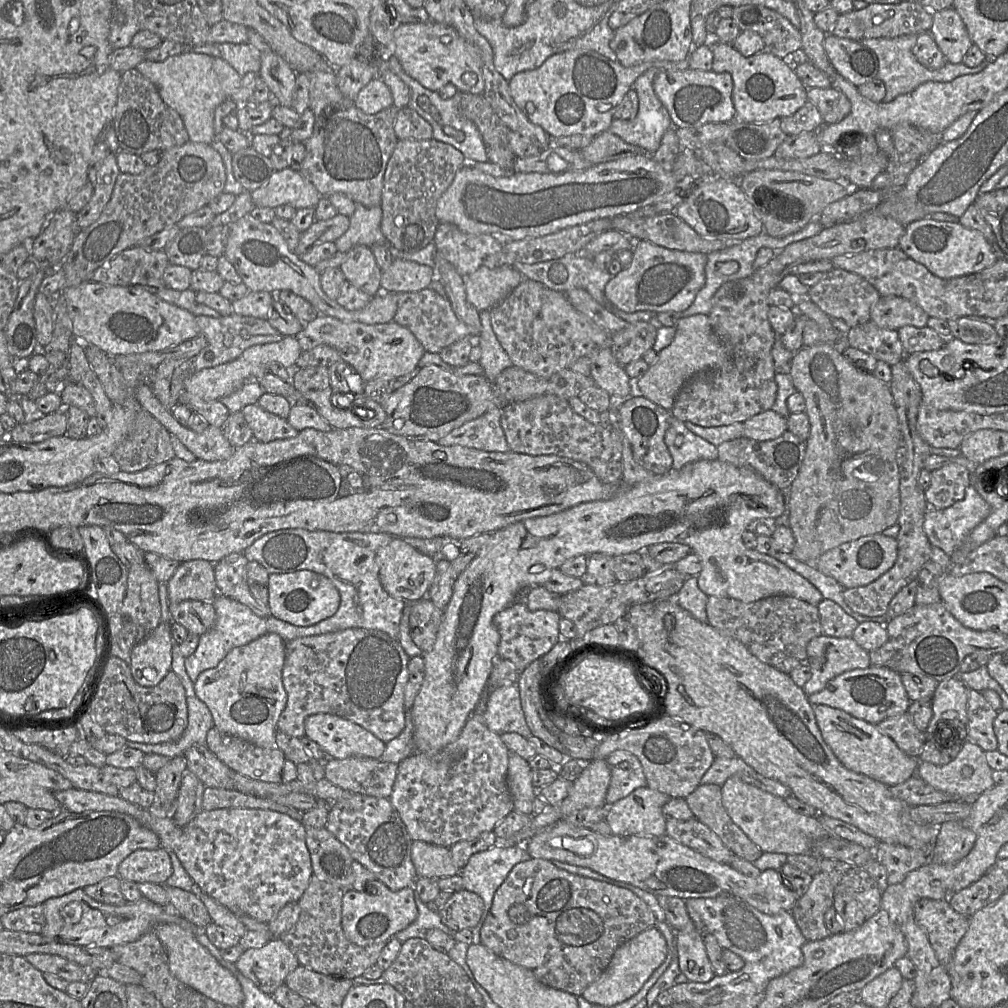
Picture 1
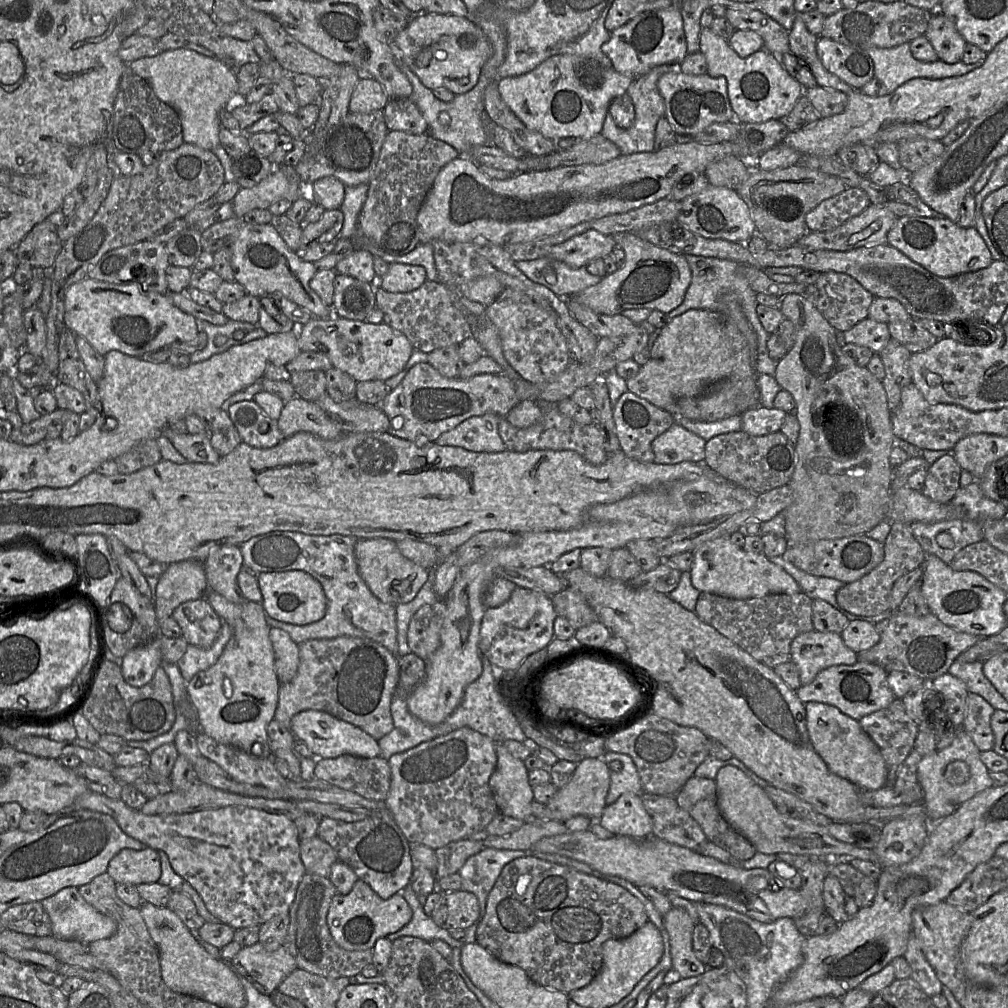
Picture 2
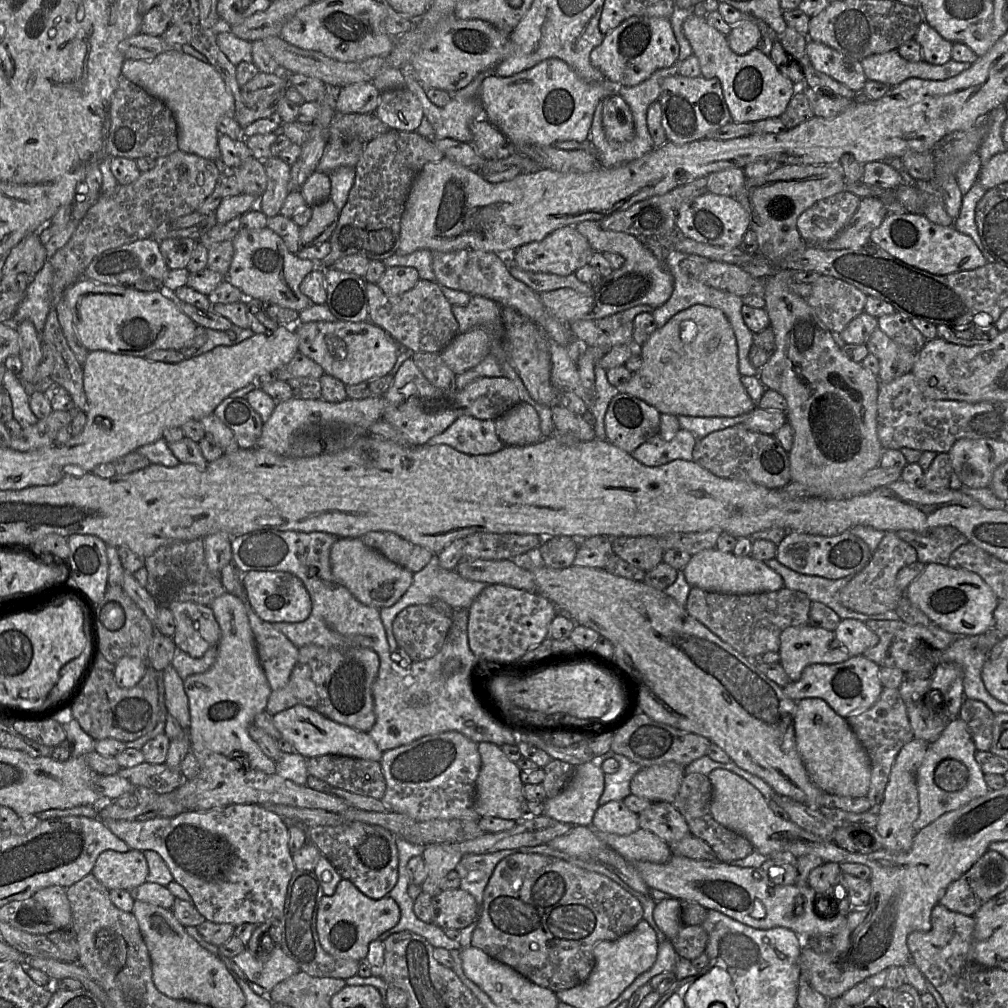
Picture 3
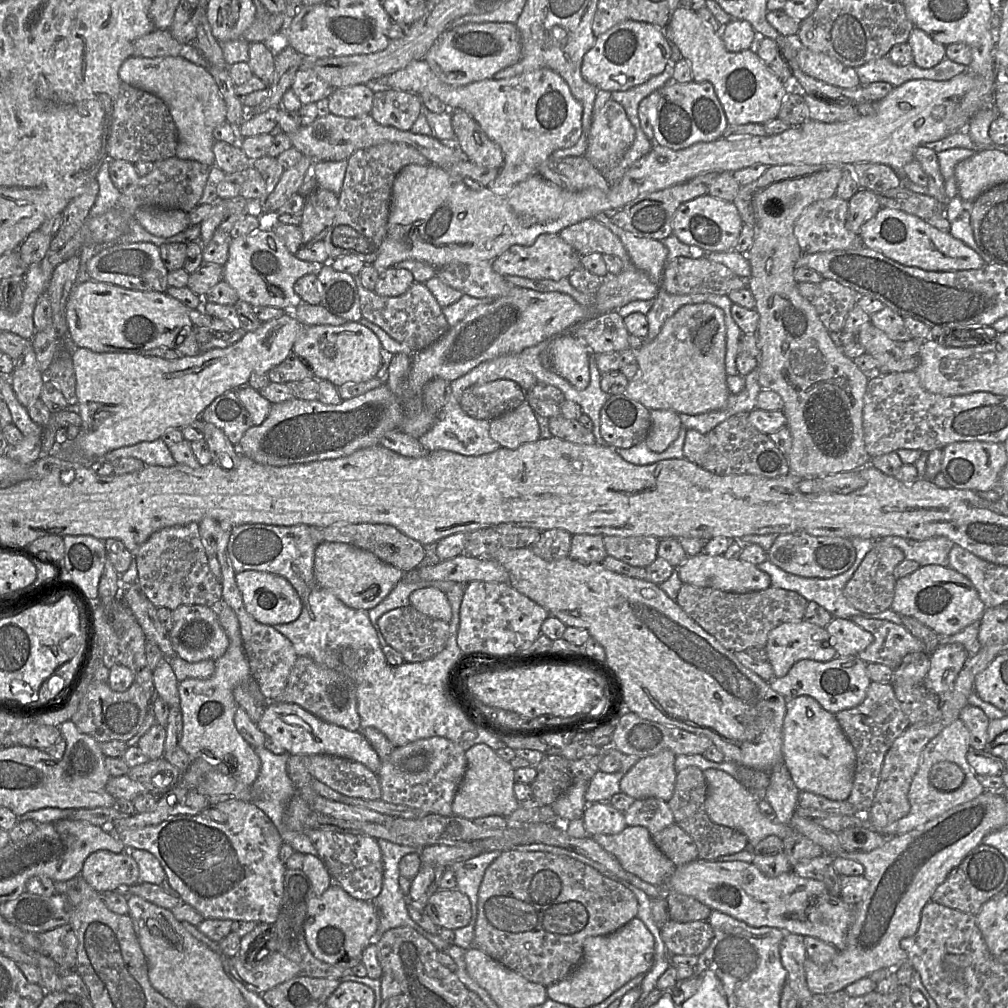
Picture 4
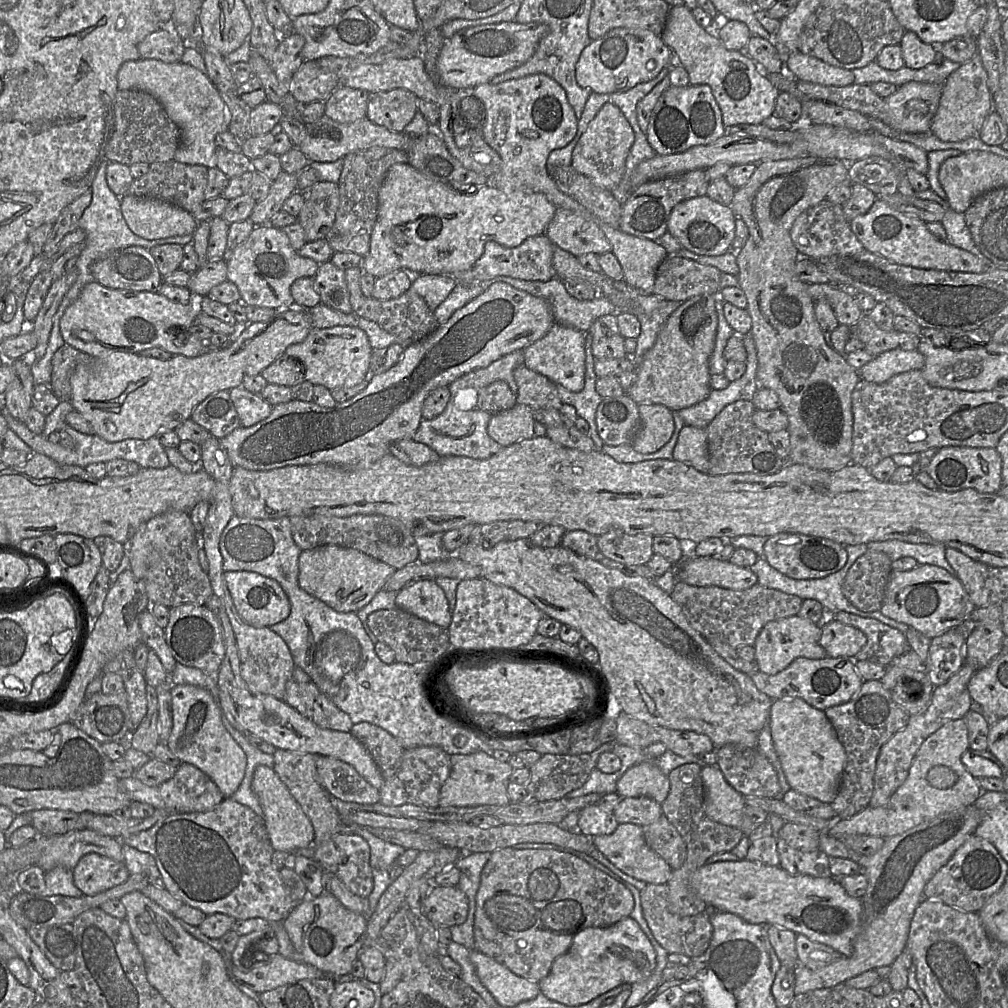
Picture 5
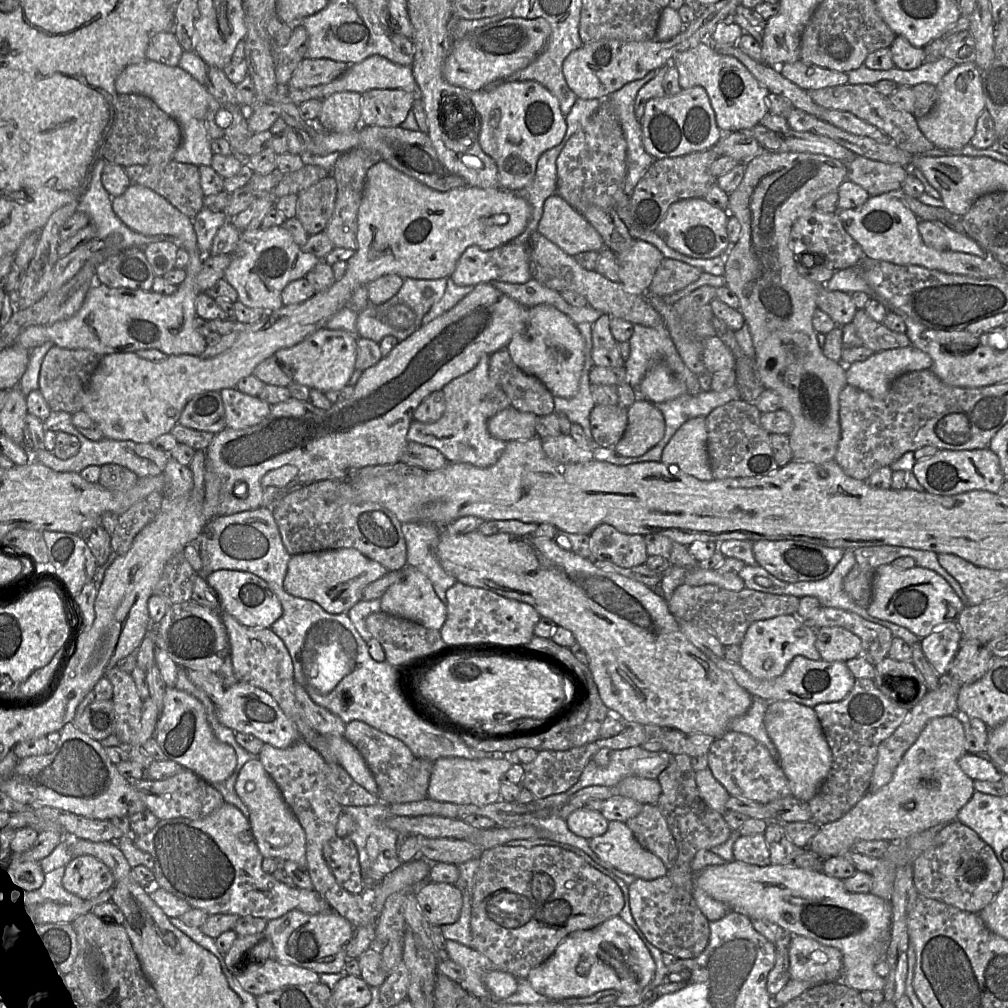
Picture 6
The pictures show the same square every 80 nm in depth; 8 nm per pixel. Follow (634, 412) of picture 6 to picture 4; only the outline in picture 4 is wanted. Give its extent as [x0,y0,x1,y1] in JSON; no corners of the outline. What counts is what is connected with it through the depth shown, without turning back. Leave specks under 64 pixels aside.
[644,410,682,453]

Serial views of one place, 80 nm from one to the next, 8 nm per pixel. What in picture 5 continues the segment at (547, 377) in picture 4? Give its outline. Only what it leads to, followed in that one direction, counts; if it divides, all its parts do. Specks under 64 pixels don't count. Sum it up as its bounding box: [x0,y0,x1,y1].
[556,331,605,449]

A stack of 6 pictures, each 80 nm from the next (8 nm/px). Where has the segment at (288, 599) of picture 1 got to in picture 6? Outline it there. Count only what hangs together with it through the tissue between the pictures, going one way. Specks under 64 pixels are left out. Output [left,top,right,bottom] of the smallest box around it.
[205,570,282,628]

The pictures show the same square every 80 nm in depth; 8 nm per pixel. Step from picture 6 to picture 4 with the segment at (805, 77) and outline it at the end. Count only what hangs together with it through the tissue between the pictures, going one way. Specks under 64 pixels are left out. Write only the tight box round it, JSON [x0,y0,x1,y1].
[796,48,860,88]

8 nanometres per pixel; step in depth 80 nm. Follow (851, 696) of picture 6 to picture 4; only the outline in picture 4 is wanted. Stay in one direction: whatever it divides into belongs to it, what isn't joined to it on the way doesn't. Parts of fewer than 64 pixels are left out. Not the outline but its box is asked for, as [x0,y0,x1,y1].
[834,681,909,812]

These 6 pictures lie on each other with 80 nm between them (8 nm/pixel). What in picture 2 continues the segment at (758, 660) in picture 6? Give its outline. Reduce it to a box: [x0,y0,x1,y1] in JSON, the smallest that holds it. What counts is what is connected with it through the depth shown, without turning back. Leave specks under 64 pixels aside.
[789,630,859,686]

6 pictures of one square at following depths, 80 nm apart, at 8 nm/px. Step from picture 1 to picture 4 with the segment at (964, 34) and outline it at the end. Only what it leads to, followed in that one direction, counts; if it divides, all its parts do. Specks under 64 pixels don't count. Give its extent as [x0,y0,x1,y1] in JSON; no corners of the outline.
[907,28,946,68]

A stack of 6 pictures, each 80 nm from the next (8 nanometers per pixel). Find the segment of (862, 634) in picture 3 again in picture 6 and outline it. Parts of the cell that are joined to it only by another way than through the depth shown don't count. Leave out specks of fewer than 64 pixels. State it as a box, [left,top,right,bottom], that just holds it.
[815,627,861,662]

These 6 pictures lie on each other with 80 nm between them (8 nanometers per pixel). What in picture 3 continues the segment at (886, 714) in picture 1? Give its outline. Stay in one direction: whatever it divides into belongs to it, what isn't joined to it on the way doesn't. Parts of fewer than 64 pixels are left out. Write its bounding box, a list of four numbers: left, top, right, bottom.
[783,655,884,718]

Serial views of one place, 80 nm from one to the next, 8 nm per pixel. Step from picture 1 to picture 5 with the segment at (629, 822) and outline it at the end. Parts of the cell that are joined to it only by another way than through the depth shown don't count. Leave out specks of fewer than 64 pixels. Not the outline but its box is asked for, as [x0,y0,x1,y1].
[577,804,618,837]

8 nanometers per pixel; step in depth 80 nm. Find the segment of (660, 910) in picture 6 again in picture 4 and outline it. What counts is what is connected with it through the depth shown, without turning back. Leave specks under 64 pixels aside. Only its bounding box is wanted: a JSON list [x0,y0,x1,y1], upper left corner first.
[659,919,714,956]

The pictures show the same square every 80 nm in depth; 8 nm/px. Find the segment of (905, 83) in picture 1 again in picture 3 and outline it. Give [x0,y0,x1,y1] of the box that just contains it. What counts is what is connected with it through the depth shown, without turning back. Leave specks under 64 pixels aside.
[861,50,971,87]

